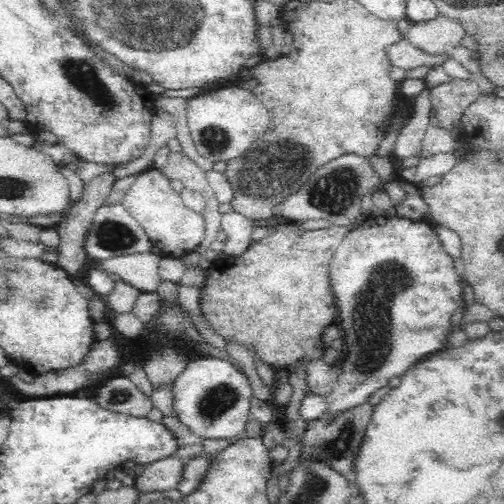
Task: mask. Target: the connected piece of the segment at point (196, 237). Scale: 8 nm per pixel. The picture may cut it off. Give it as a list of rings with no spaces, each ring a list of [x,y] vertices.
[[[151,167],[144,170],[136,175],[135,182],[121,203],[139,220],[153,246],[162,252],[162,256],[178,258],[198,248],[206,234],[206,221],[203,213],[186,206],[181,193],[170,185],[170,181],[159,169]]]

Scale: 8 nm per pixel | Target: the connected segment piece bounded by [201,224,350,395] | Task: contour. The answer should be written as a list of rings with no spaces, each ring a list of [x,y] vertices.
[[[332,225],[319,230],[300,230],[296,226],[282,226],[274,234],[252,242],[246,252],[240,255],[220,254],[212,260],[210,272],[205,280],[201,306],[205,316],[226,342],[231,336],[244,345],[256,346],[258,353],[272,368],[290,366],[302,354],[313,354],[316,362],[310,367],[309,390],[312,393],[327,395],[332,388],[332,378],[328,376],[328,365],[321,360],[323,343],[321,337],[325,327],[334,320],[336,306],[330,284],[330,258],[349,226]]]

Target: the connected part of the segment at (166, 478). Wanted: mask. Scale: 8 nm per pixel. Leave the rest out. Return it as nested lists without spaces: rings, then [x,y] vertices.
[[[177,453],[170,454],[166,458],[147,464],[141,475],[132,477],[131,481],[139,492],[177,488],[188,460],[188,458],[182,458]]]

